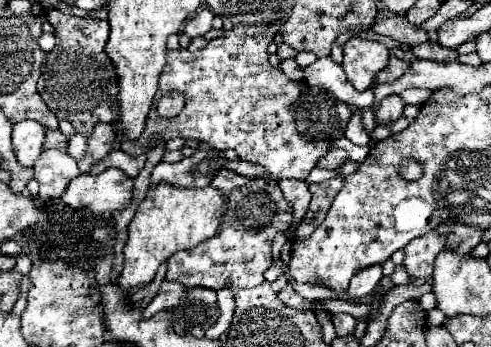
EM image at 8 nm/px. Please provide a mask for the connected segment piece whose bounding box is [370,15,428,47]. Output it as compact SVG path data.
M394 15L394 17L384 17L380 21L374 21L374 25L370 27L374 33L378 35L388 35L392 39L396 39L398 43L404 43L408 47L420 45L428 41L428 35L424 29L414 27L406 21L406 17L402 15Z

